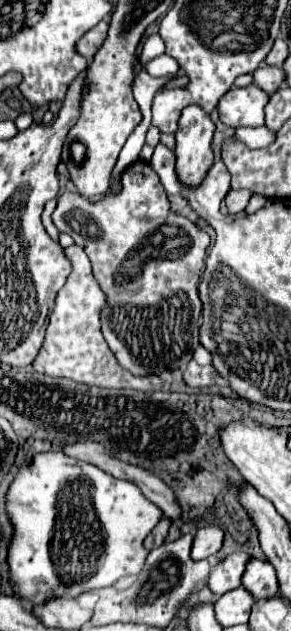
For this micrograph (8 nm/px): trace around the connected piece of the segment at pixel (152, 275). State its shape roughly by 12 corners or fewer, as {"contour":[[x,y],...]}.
{"contour":[[138,159],[116,197],[64,191],[54,225],[108,295],[134,375],[200,345],[210,237]]}

